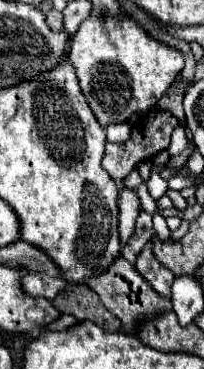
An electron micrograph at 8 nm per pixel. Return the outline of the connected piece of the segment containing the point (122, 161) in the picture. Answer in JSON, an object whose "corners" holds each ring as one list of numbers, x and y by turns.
{"corners":[[155,108,151,114,147,114,147,118,139,126,133,128,133,134,131,134,131,138,127,142,123,142,123,144,111,144,111,142,107,142,105,156,103,156,103,168,109,172,109,176,117,184,121,184,125,180,125,176,131,170,135,170,141,160,153,158,159,152,163,152,163,150,169,148,169,138,171,138,171,132,173,132,175,126,177,126,177,118,171,112]]}

